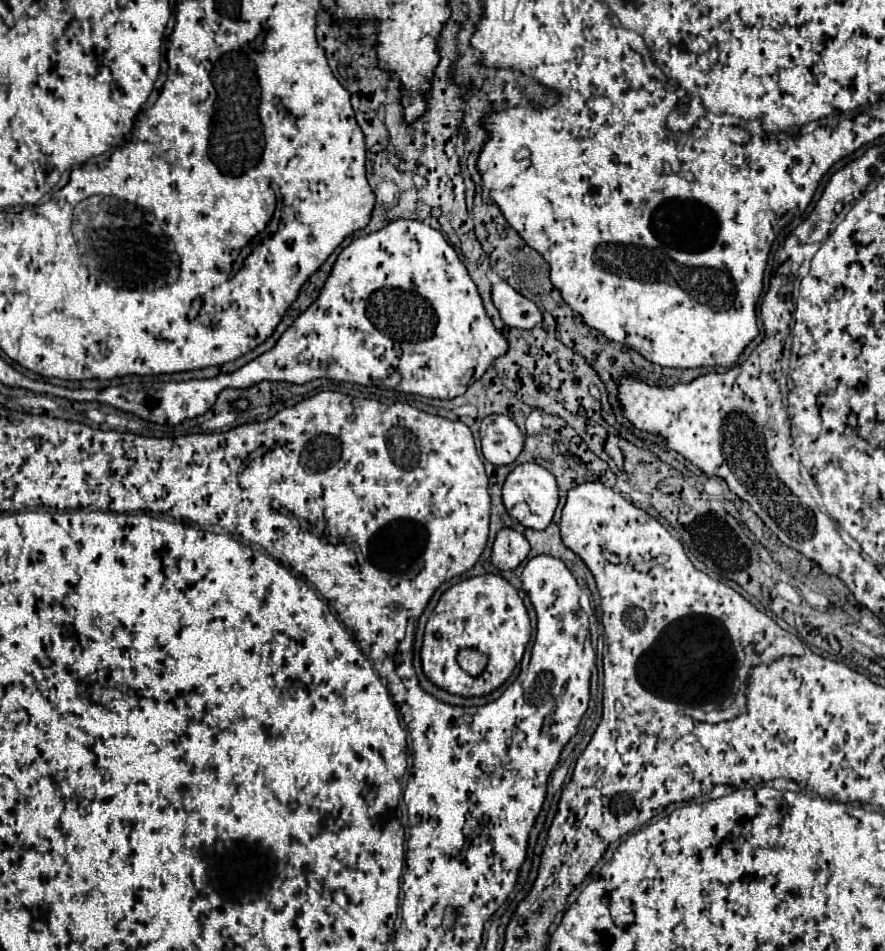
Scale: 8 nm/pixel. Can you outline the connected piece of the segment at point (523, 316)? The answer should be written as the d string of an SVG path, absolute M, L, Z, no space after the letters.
M506 282L492 286L492 302L498 308L502 322L510 328L530 330L542 322L542 314L534 306L534 302L528 302L528 298L518 294Z

